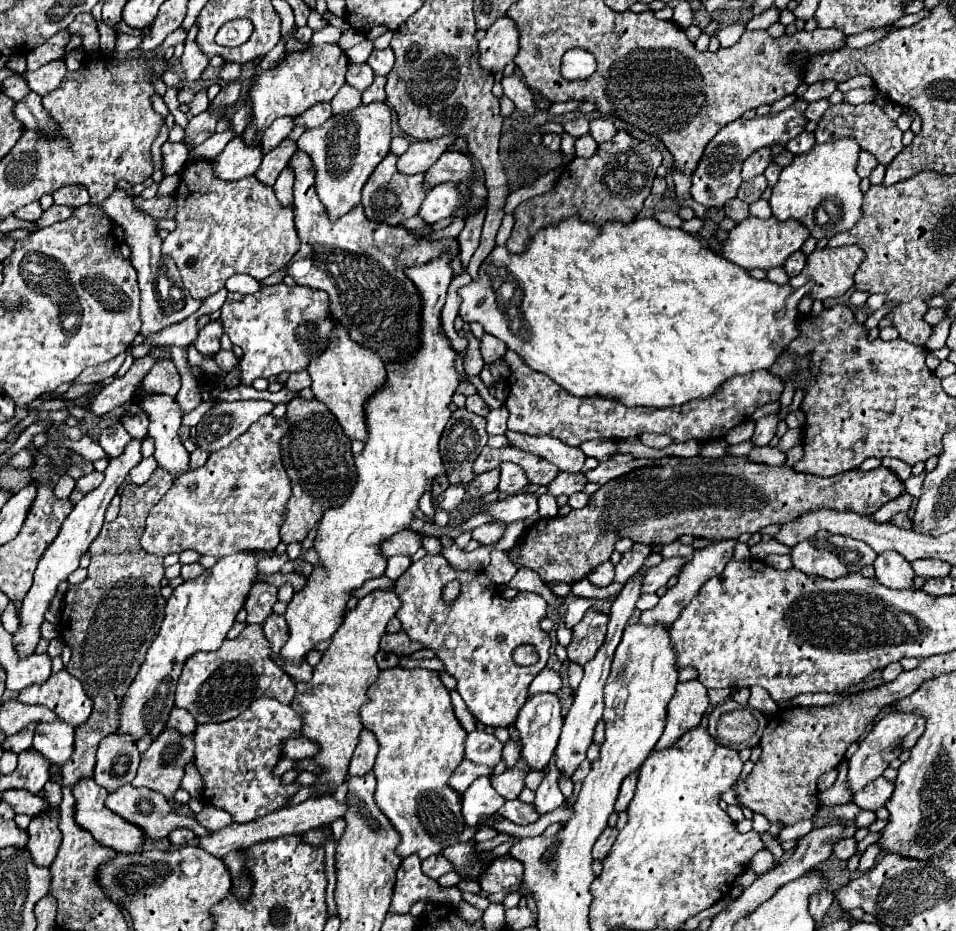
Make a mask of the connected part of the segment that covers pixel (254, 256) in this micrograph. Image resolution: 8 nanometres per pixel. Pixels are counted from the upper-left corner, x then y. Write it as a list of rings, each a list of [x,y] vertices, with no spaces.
[[[191,159],[185,163],[181,171],[181,181],[175,191],[175,205],[177,205],[177,227],[167,235],[163,241],[163,255],[171,257],[181,271],[183,285],[195,299],[205,299],[225,287],[225,281],[231,275],[247,273],[255,279],[265,279],[273,271],[287,265],[287,261],[299,251],[299,237],[295,229],[295,215],[293,205],[283,207],[273,187],[263,185],[257,177],[239,179],[239,181],[223,181],[213,171],[215,163],[211,159]]]

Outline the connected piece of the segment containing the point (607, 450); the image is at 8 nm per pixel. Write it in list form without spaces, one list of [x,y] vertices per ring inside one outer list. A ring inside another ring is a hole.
[[[593,439],[593,441],[581,443],[581,451],[583,451],[587,457],[597,457],[599,461],[605,461],[609,455],[617,453],[617,447],[613,445],[613,441]]]

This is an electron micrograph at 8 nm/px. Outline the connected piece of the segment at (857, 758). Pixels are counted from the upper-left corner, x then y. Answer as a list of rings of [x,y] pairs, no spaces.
[[[889,713],[881,721],[875,723],[875,727],[869,731],[869,735],[859,743],[859,749],[855,755],[849,759],[849,775],[847,783],[851,789],[851,795],[859,793],[863,787],[867,787],[871,781],[875,781],[893,759],[899,757],[901,749],[911,749],[919,735],[923,735],[925,729],[925,719],[915,713]]]

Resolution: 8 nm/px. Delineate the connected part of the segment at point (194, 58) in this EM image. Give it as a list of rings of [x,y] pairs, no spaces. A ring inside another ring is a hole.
[[[187,43],[183,57],[181,57],[181,67],[185,73],[187,81],[197,81],[201,79],[201,73],[207,69],[209,59],[199,51],[197,43]]]

